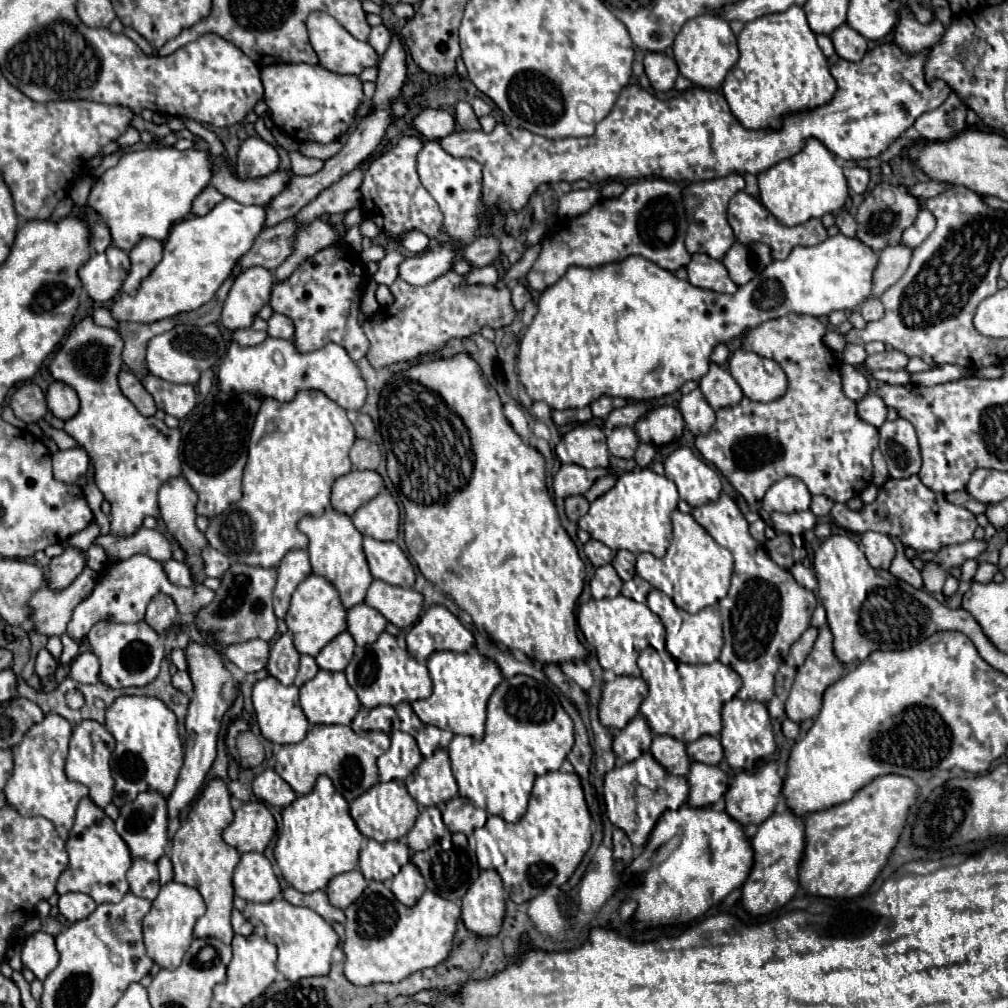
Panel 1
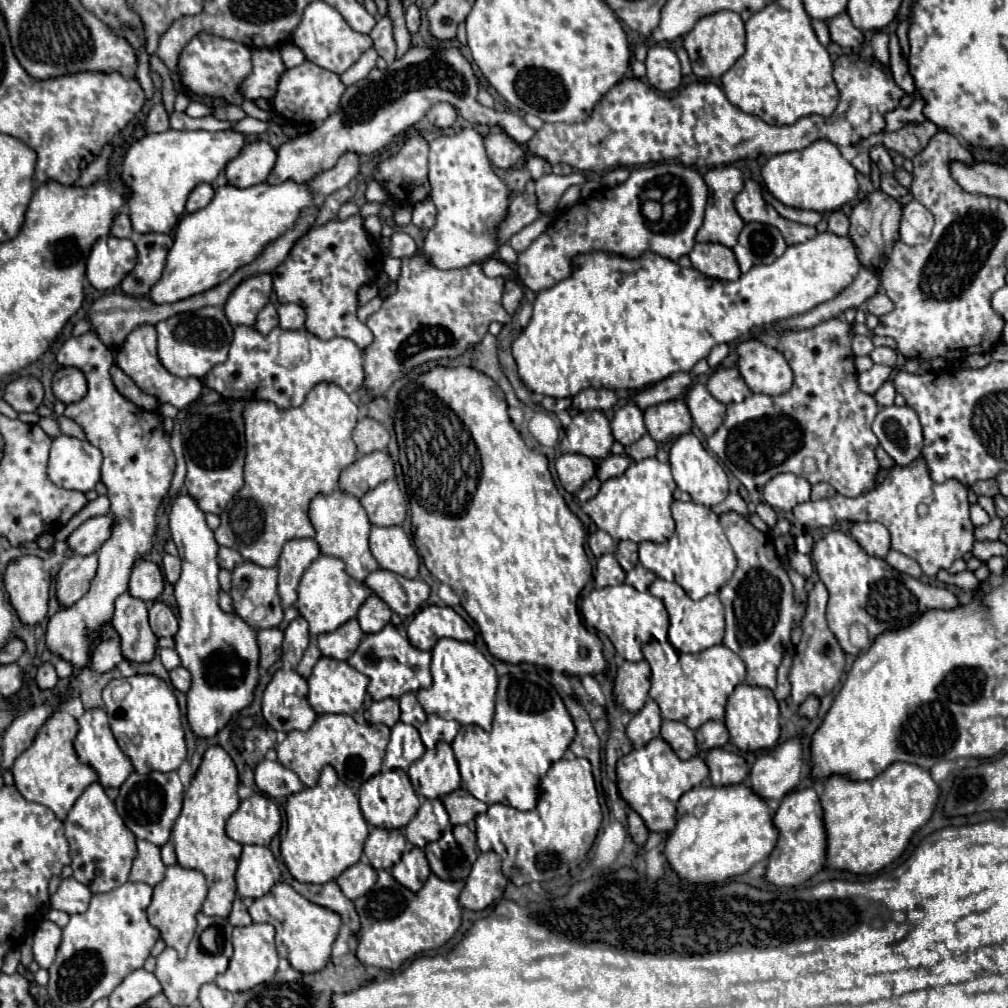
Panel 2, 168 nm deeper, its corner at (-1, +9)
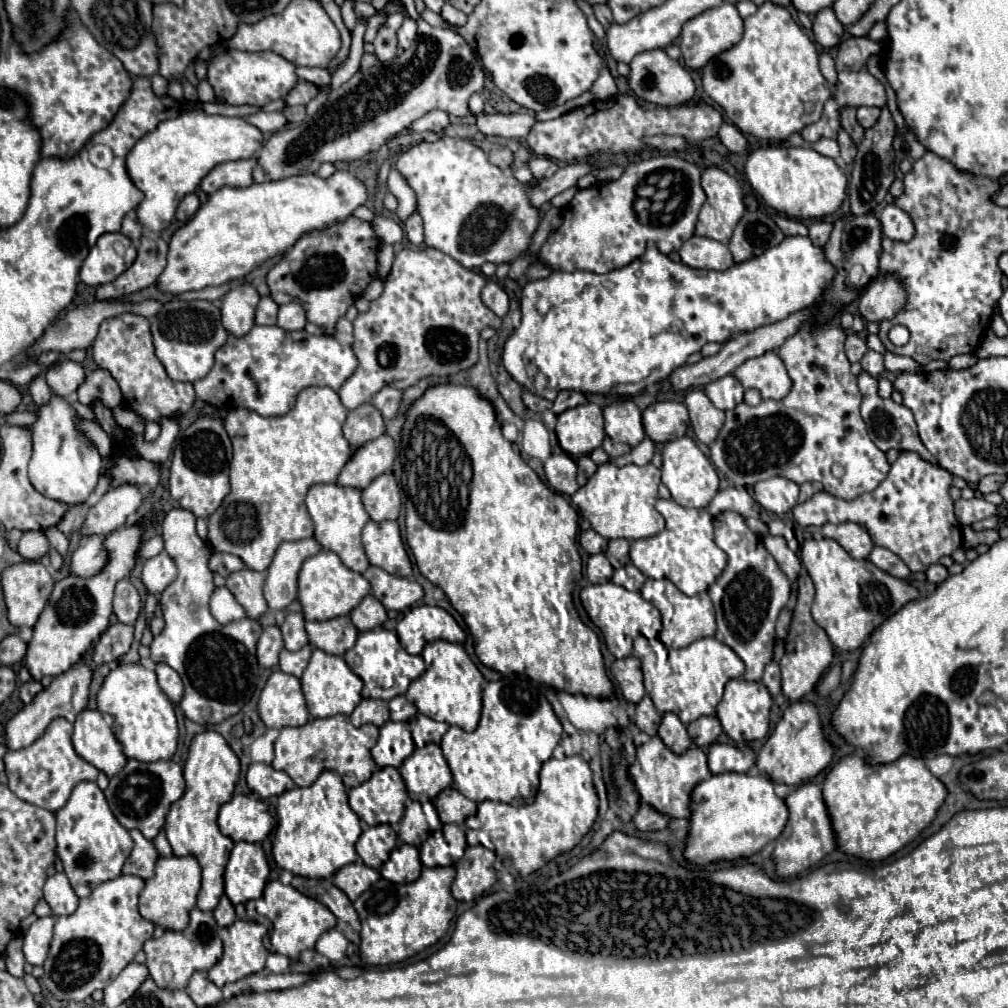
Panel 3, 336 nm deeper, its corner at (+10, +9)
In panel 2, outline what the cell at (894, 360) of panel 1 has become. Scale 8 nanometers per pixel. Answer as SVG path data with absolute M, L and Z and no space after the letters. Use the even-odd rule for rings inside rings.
M874 348L870 358L876 364L888 364L888 366L896 366L896 350L892 348Z

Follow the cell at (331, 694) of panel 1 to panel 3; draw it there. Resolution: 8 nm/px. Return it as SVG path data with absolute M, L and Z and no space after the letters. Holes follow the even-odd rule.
M313 650L309 666L305 668L305 672L301 676L301 686L303 686L303 694L305 694L311 716L313 718L329 718L335 714L349 716L353 712L353 708L361 702L363 680L351 672L351 668L343 660L343 656L327 654L323 650Z

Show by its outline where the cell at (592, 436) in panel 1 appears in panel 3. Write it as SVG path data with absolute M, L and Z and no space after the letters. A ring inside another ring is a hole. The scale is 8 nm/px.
M581 404L557 416L555 428L561 448L571 456L585 456L605 438L603 416L597 404Z

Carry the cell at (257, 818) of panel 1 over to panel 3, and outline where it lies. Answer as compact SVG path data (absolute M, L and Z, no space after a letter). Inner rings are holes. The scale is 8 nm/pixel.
M235 794L219 810L219 830L233 842L263 842L275 828L269 804Z

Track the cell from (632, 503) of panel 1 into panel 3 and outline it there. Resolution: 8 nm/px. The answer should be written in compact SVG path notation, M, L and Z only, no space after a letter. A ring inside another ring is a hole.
M605 462L587 480L587 484L581 486L571 496L571 500L579 508L581 516L591 522L591 528L599 532L603 538L607 540L647 538L659 534L665 528L663 516L655 510L659 482L661 482L661 472L653 464L615 466L615 462Z

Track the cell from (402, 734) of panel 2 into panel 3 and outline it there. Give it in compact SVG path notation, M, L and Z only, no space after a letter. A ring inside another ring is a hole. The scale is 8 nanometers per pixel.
M385 722L379 730L379 740L371 748L377 766L399 768L407 756L415 750L409 728L403 722Z

